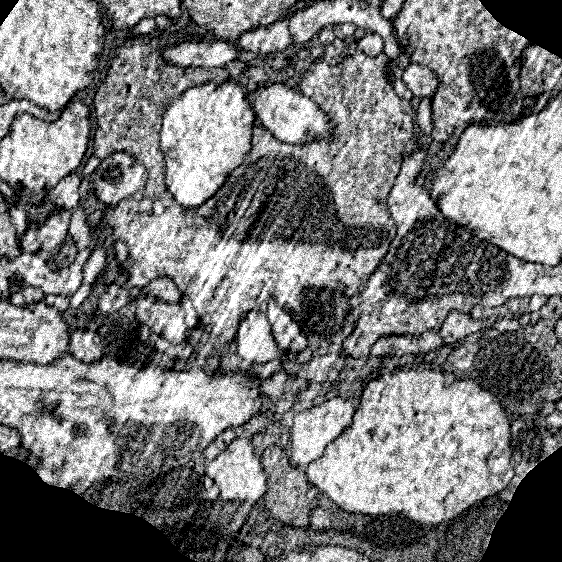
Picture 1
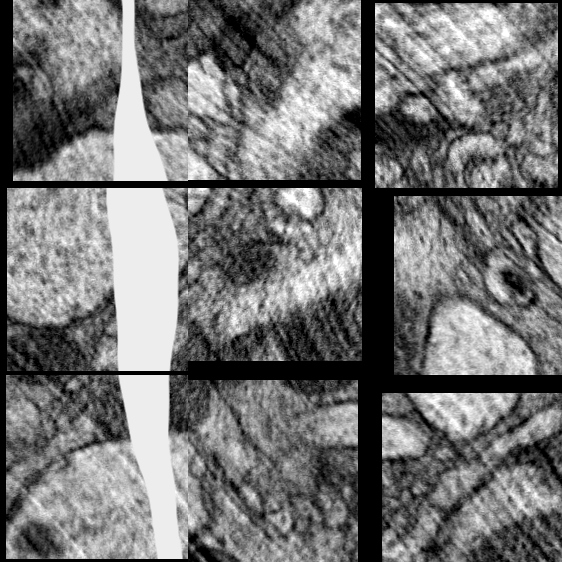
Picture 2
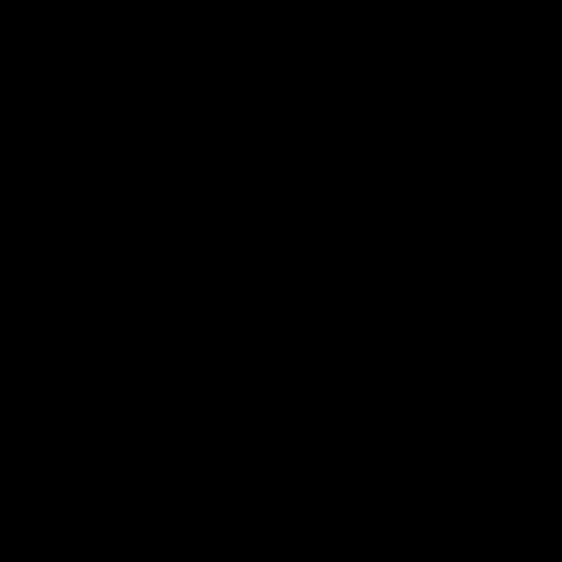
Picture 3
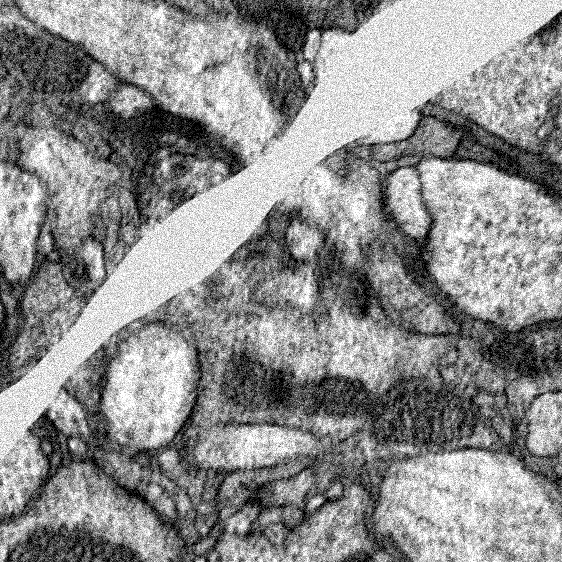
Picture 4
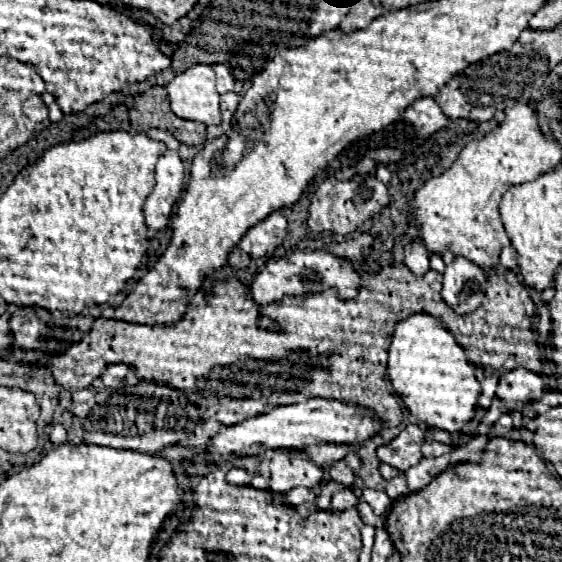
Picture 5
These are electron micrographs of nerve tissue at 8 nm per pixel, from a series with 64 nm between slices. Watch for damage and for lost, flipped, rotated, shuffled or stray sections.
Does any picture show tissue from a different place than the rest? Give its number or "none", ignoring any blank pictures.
none

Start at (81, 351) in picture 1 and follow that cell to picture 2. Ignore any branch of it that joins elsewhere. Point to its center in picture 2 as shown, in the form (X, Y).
(419, 110)

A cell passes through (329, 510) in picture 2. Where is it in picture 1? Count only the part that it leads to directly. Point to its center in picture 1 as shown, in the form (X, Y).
(371, 44)

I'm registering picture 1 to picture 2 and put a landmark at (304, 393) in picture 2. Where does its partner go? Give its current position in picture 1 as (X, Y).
(315, 170)

